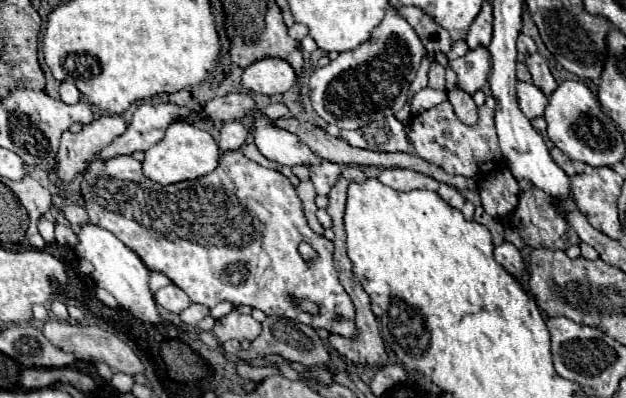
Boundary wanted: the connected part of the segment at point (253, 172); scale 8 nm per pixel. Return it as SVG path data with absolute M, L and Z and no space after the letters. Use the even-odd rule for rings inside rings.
M241 150L225 152L211 174L169 186L161 186L145 178L141 172L141 162L133 156L121 154L107 160L95 160L83 172L81 196L93 224L113 232L125 246L139 254L149 270L163 272L191 298L191 302L213 308L215 304L229 300L233 306L245 304L259 308L267 316L285 316L291 320L301 320L311 328L325 328L331 334L353 336L355 308L351 296L337 278L333 244L309 228L305 214L301 212L301 200L297 200L295 186L281 172L259 166ZM303 240L317 250L317 258L311 264L307 264L297 252L297 246ZM291 296L317 302L321 306L321 314L311 316L297 312L289 300Z

